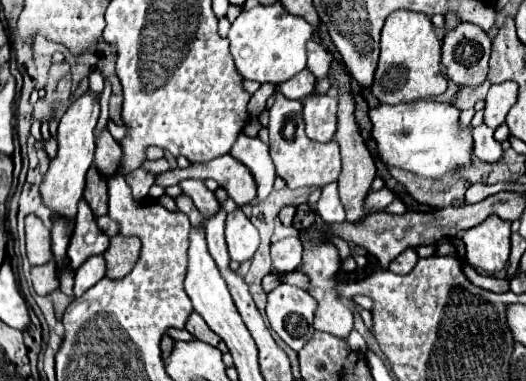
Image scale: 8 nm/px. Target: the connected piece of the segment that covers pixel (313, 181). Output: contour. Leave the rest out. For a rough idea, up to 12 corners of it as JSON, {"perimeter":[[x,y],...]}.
{"perimeter":[[274,94],[270,154],[288,188],[340,174],[338,142],[304,132],[302,102]]}

